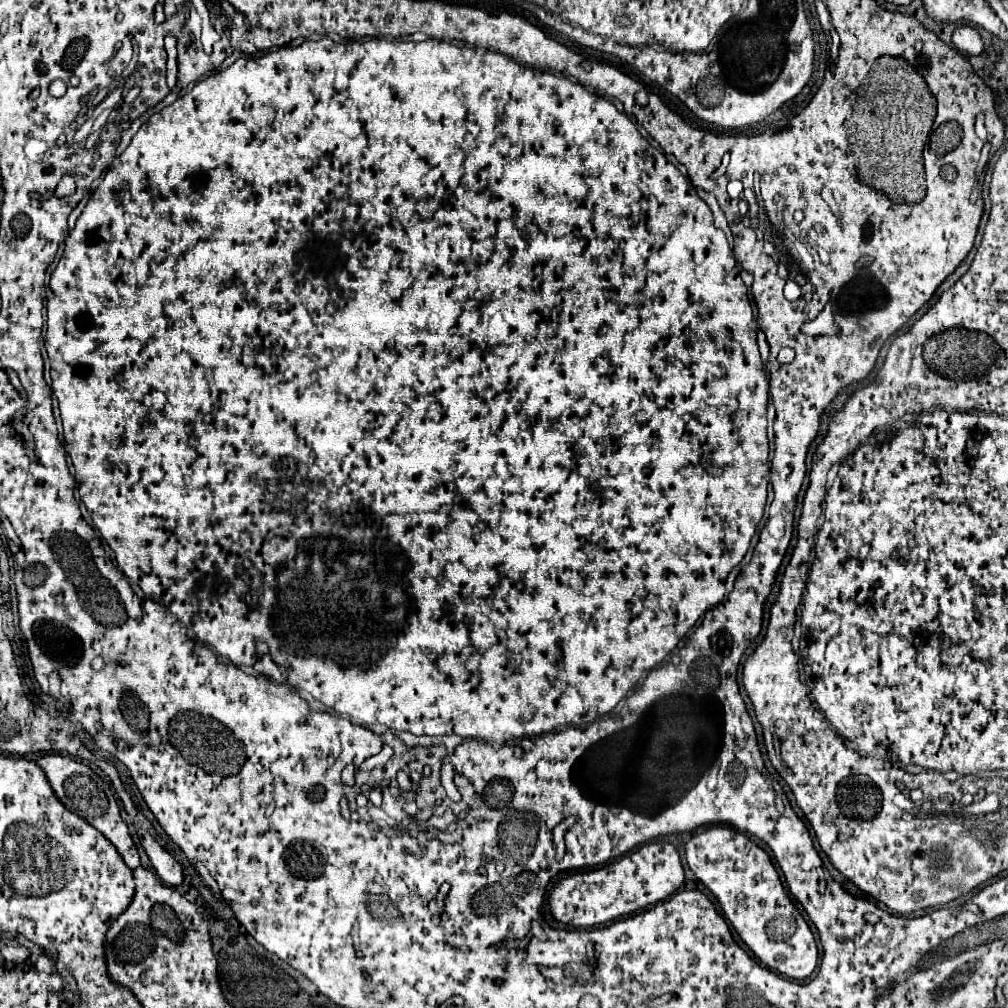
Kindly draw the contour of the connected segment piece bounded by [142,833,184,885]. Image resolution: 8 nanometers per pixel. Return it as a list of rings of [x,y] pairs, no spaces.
[[[146,833],[146,835],[142,837],[142,847],[144,847],[146,855],[150,857],[156,873],[160,875],[160,879],[162,879],[164,883],[168,883],[168,885],[180,885],[180,883],[182,883],[184,875],[182,875],[180,863],[178,863],[166,849],[162,849],[162,847],[154,841],[152,835]]]

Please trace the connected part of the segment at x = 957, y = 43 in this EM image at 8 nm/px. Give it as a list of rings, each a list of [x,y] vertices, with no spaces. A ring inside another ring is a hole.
[[[970,25],[956,27],[956,31],[952,35],[952,43],[958,51],[962,51],[966,55],[978,55],[982,51],[980,33],[976,27],[970,27]]]

